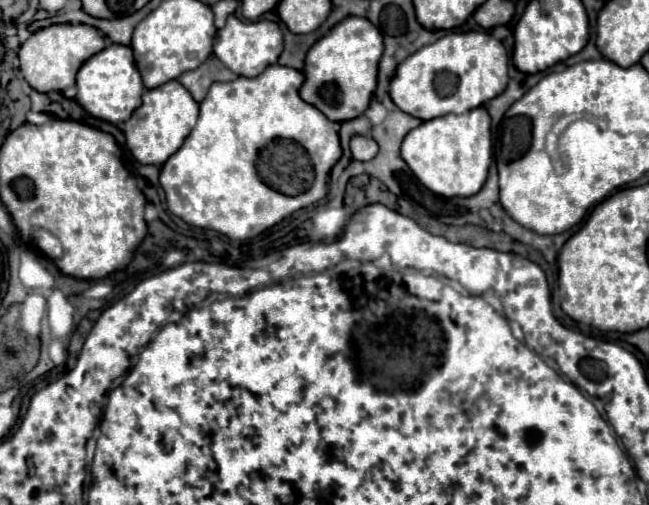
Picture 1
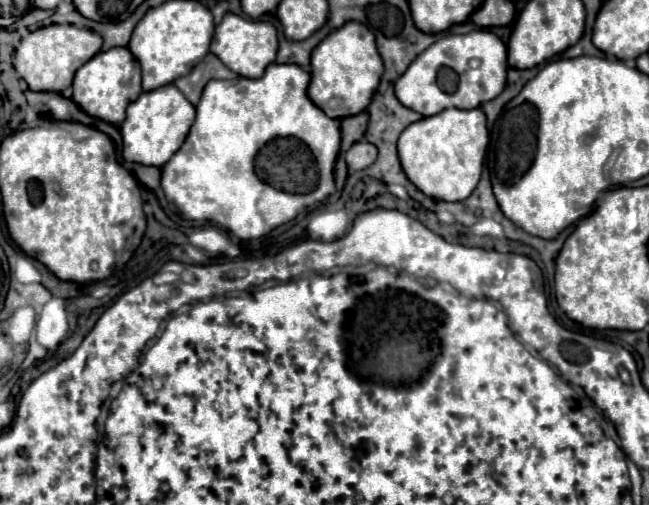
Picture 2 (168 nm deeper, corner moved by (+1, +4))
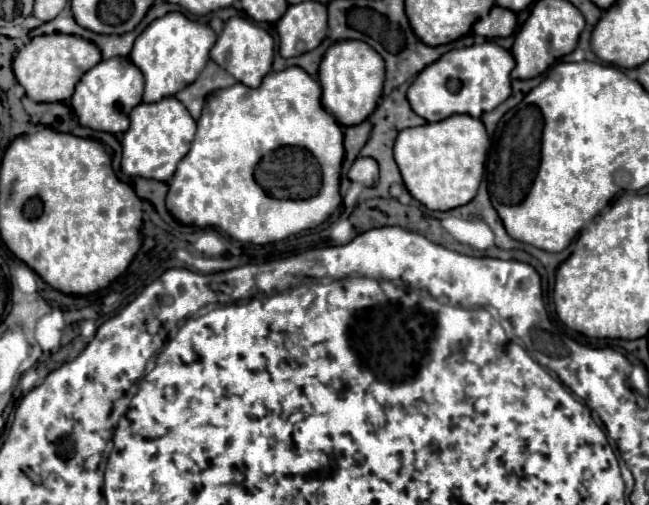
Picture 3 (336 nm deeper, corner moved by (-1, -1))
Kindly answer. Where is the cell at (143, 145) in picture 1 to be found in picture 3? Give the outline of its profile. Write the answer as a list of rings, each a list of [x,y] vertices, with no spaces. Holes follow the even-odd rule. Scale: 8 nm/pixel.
[[[164,97],[156,103],[140,103],[130,113],[130,129],[124,133],[122,173],[128,177],[144,177],[156,181],[170,181],[180,159],[190,151],[196,133],[196,121],[176,97]]]

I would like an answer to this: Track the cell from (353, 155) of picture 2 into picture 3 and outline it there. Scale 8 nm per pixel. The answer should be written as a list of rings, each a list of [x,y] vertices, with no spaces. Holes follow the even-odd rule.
[[[358,157],[348,171],[348,179],[366,187],[374,187],[378,183],[378,163],[374,163],[370,157]]]

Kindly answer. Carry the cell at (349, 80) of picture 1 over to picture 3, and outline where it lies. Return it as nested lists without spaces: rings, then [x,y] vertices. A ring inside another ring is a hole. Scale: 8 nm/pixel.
[[[338,41],[328,47],[318,81],[322,85],[322,105],[324,109],[344,127],[358,125],[366,121],[382,95],[384,85],[384,61],[382,57],[364,41]]]

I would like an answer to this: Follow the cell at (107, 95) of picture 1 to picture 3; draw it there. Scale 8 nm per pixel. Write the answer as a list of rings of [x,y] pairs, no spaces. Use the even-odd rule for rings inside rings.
[[[128,57],[104,59],[96,67],[86,71],[78,81],[76,91],[72,95],[72,109],[82,127],[106,131],[112,135],[124,133],[126,127],[130,125],[128,119],[130,111],[138,103],[142,103],[142,91],[144,91],[144,77]]]

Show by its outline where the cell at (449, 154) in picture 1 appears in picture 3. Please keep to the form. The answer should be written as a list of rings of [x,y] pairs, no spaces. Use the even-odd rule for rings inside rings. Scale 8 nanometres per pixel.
[[[452,115],[438,123],[410,127],[398,133],[394,159],[410,195],[430,211],[450,211],[474,199],[484,173],[488,135],[484,123],[470,115]]]

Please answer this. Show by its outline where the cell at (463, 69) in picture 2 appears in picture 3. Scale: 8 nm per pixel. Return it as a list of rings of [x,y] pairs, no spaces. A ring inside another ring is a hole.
[[[494,41],[454,49],[444,53],[438,61],[428,65],[408,89],[408,101],[412,109],[426,121],[442,121],[456,113],[468,113],[480,117],[496,109],[512,93],[510,71],[514,69],[514,57]]]

